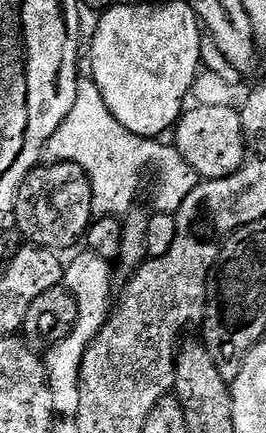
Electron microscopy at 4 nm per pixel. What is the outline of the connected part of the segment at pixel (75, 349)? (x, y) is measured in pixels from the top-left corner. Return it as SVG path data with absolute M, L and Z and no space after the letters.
M83 249L80 255L75 255L66 264L62 286L77 301L79 316L75 322L74 329L65 337L65 341L55 344L46 352L45 362L47 364L47 380L53 393L53 405L56 416L71 415L78 416L81 405L81 389L79 388L79 374L81 363L89 345L97 337L97 333L106 325L113 311L113 299L111 303L111 267L112 260L105 257L97 257L97 253Z

